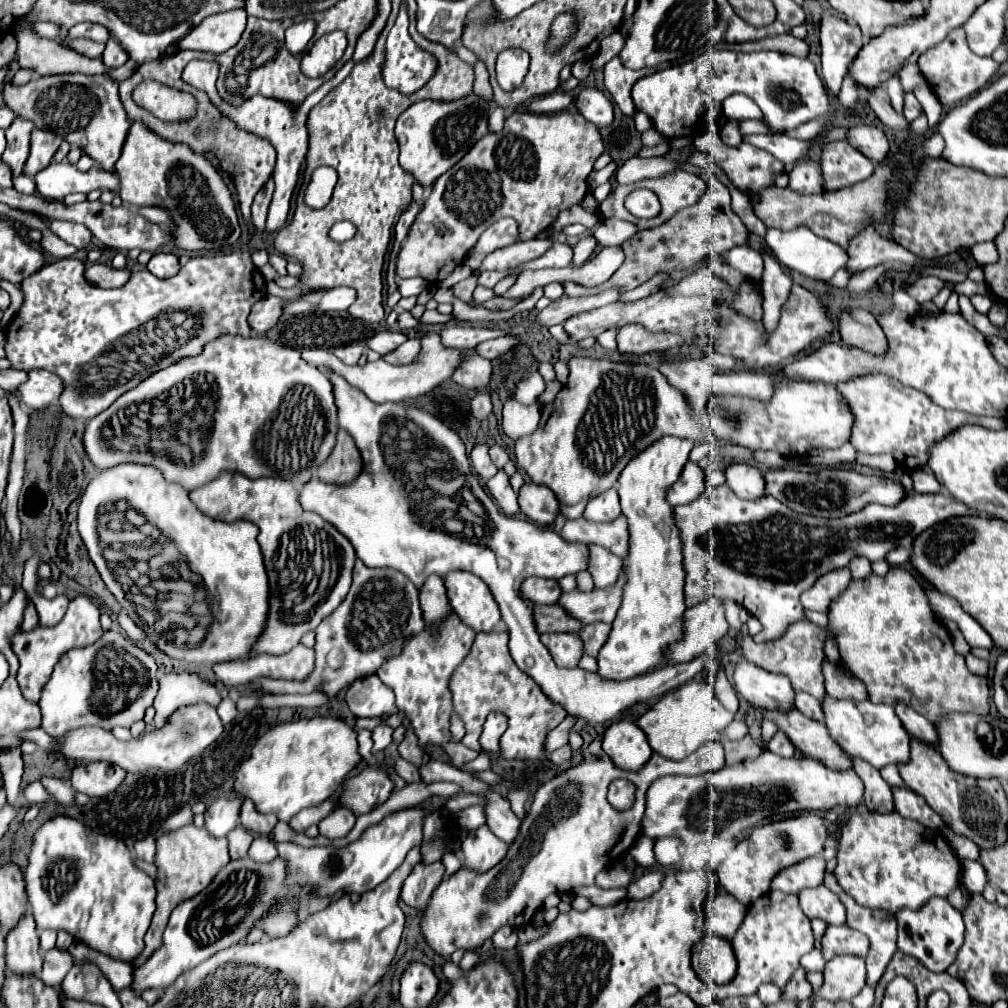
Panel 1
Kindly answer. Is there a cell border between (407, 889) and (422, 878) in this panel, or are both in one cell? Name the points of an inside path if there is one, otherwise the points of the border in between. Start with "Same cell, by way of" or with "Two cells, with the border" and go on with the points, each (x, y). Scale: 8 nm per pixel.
Same cell, by way of (414, 881)

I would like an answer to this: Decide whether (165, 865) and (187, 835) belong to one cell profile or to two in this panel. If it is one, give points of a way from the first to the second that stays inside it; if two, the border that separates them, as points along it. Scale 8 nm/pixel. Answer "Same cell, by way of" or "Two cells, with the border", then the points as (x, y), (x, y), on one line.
Same cell, by way of (176, 851)

